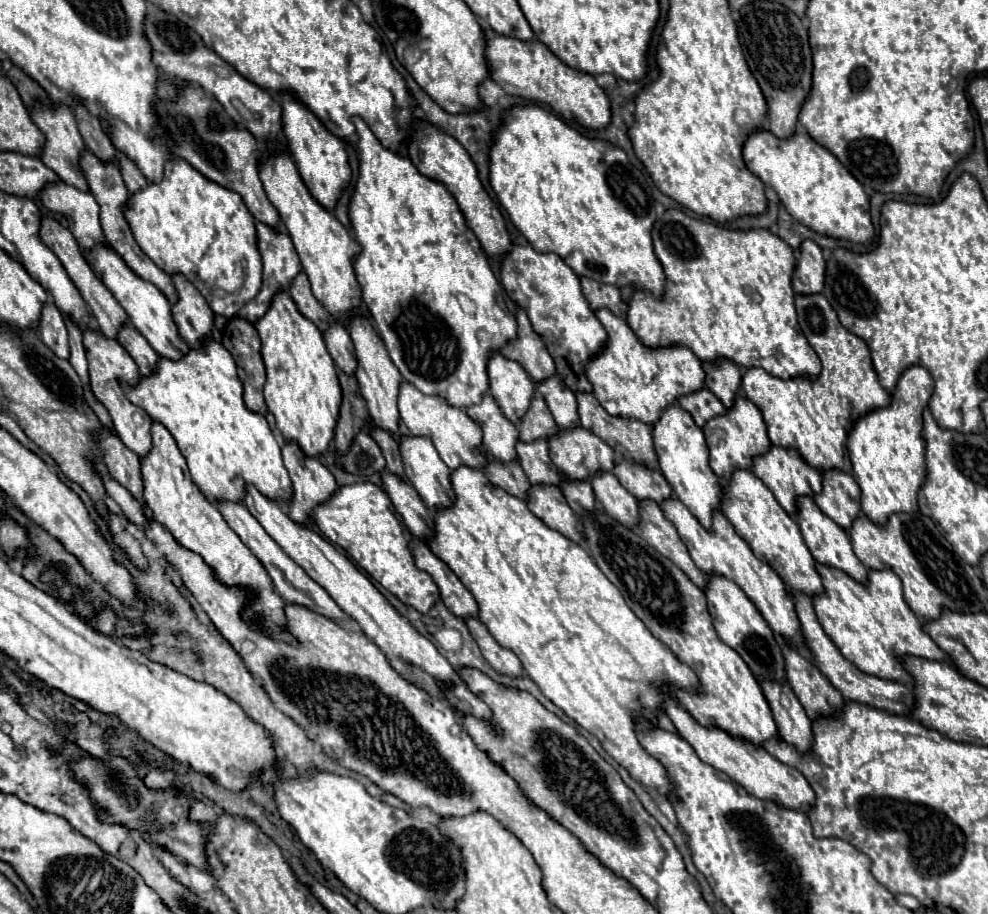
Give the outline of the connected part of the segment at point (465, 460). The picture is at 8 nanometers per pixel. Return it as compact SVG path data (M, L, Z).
M403 380L399 388L399 414L413 436L429 436L433 440L441 460L449 466L449 470L455 470L461 464L483 468L483 456L475 454L475 446L481 446L481 428L461 408L449 406L441 396L427 396L411 382Z

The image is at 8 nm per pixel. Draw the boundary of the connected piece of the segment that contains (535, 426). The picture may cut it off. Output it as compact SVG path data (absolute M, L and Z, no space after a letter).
M535 396L529 404L529 410L521 418L519 424L519 438L523 442L531 442L533 438L547 438L557 430L557 424L545 404L543 398Z

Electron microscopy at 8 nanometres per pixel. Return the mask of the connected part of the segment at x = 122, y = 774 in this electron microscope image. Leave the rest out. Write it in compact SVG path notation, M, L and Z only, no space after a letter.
M83 756L79 762L73 764L73 772L79 782L87 784L89 794L95 800L95 804L109 812L109 816L103 818L105 822L119 822L119 824L125 824L127 828L137 828L143 834L147 834L151 842L157 842L169 852L173 852L179 860L189 862L197 866L199 870L207 870L203 846L207 842L211 826L193 824L187 820L187 810L189 810L187 796L183 794L173 796L173 790L171 792L169 790L167 792L147 790L137 770L125 758L115 758L113 762L107 764L99 758Z

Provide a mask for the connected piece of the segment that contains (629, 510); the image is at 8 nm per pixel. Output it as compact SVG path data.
M597 474L591 482L597 502L605 508L607 514L611 514L615 520L619 520L627 528L635 528L639 516L637 516L637 498L629 494L615 474Z

